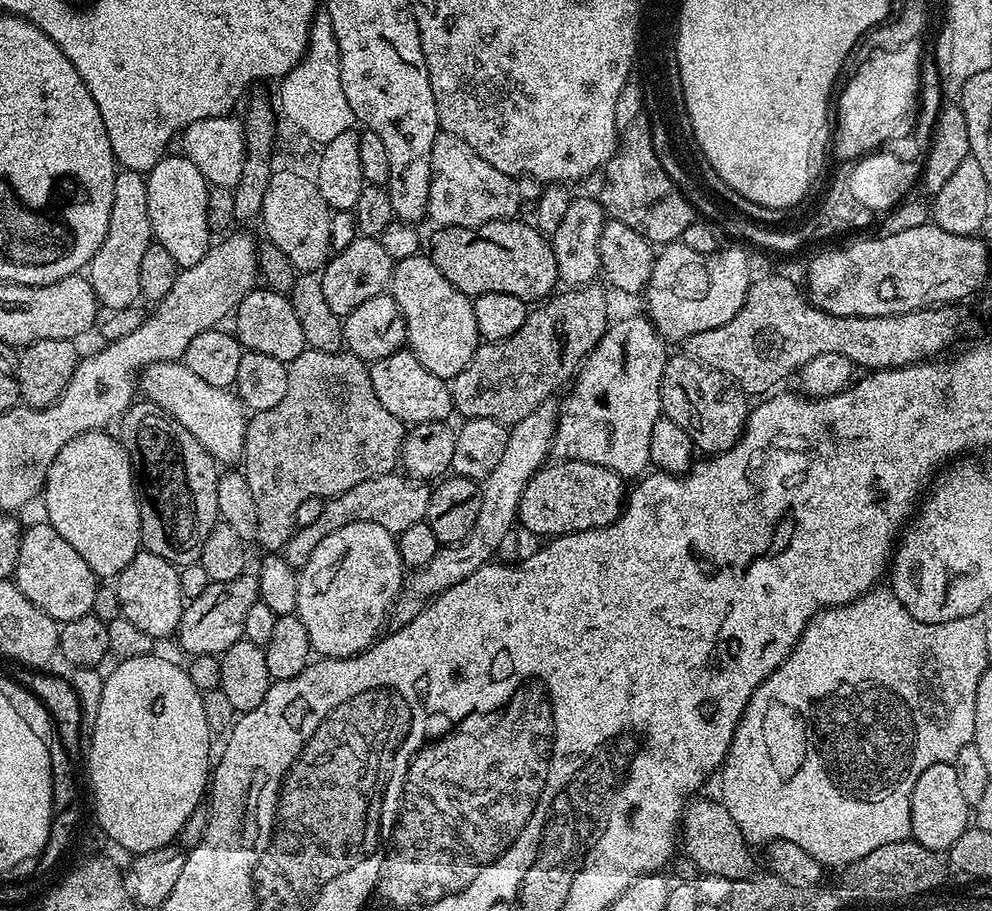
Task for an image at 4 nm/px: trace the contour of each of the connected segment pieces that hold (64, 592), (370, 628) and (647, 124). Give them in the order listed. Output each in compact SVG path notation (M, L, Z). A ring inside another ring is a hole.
M41 522L23 529L18 550L18 562L14 573L14 583L38 610L50 614L57 622L73 620L89 615L94 606L94 594L98 578L82 562L82 554L58 534L51 524Z
M350 522L346 526L342 526L342 530L334 530L334 534L326 534L326 538L322 538L322 542L318 542L318 546L314 546L314 554L310 554L306 566L299 569L296 581L298 582L298 598L296 599L295 615L300 617L302 626L306 626L306 634L310 634L310 646L313 653L320 658L328 658L324 656L343 658L345 656L357 656L365 648L370 648L376 643L381 635L380 627L384 624L384 615L387 612L389 615L390 609L396 603L396 597L400 595L406 583L406 569L403 562L400 561L396 536L393 533L386 531L382 526L378 526L378 522Z
M641 114L622 129L616 152L602 169L604 185L598 199L611 219L638 230L654 246L674 244L694 219L691 202L684 196L662 168L655 154L655 143L651 141L652 123L647 115Z

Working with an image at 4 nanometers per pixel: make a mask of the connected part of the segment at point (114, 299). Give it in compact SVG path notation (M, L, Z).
M117 171L114 202L110 206L110 226L106 230L106 238L102 238L102 246L98 246L86 269L86 279L90 282L97 305L101 309L122 311L124 308L133 307L141 299L138 286L140 263L146 250L154 243L150 226L150 206L146 206L147 189L148 181L141 173Z

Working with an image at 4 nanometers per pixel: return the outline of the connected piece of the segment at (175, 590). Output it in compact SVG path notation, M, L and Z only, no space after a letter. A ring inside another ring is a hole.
M137 552L134 559L114 580L121 617L128 619L151 638L168 635L171 637L180 627L180 619L186 605L182 586L178 586L179 577L180 568L166 558L158 558L158 554L153 552Z

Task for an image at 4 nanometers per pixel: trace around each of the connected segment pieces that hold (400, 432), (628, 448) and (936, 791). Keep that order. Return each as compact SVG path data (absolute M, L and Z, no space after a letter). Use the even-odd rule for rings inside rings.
M305 347L298 358L294 358L288 366L288 377L286 378L286 394L278 406L270 406L270 410L253 412L248 416L248 425L244 435L244 454L242 457L242 471L246 482L250 486L250 494L254 494L254 503L258 506L258 530L256 531L255 543L261 544L268 554L276 554L287 544L288 539L292 536L294 529L297 527L295 515L298 506L305 502L306 498L315 496L331 498L350 490L353 486L358 486L358 482L366 482L366 478L378 478L387 476L397 471L400 464L400 448L404 445L406 435L406 426L390 410L382 407L382 402L378 402L378 394L374 394L374 386L370 386L370 374L368 373L369 365L356 357L353 352L341 350L338 352L323 352Z
M640 314L640 316L624 316L620 321L609 323L607 330L602 334L602 338L598 342L598 346L594 346L594 350L584 361L578 375L575 377L574 383L571 385L572 393L565 398L564 404L559 405L558 415L556 418L556 433L552 439L551 455L557 461L561 460L581 460L582 462L590 462L598 466L606 466L610 470L614 470L625 478L640 478L649 471L652 459L650 458L650 434L654 434L654 422L662 419L660 410L660 379L662 378L662 370L665 362L668 361L670 355L669 349L666 347L664 337L656 333L656 327L652 325L652 321L648 319L647 315Z
M955 763L935 764L926 770L914 782L914 794L910 802L911 839L917 840L926 850L937 854L947 853L958 838L970 826L970 806L962 798L962 789L958 787L958 774Z

